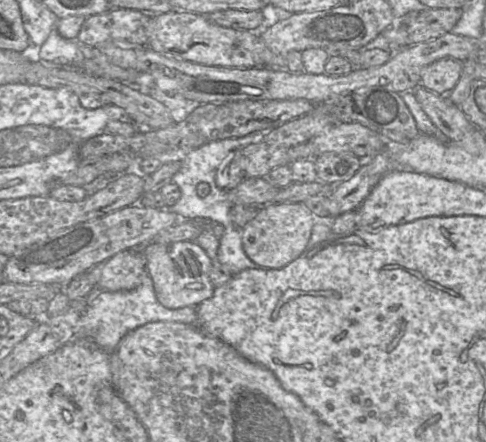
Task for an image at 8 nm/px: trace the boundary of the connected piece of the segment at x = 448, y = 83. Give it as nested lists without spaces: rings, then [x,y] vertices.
[[[443,58],[423,69],[421,85],[438,95],[449,94],[458,83],[463,64],[452,58]]]

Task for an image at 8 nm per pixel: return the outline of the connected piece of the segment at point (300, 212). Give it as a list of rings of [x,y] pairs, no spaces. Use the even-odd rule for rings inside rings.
[[[271,203],[260,207],[257,215],[242,229],[244,252],[257,267],[283,268],[308,250],[315,222],[316,218],[303,203]]]

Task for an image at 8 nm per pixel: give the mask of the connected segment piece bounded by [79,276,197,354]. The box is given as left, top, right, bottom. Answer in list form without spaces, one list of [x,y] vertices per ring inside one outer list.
[[[146,276],[143,283],[131,291],[99,291],[89,301],[79,322],[79,335],[92,340],[97,346],[112,354],[120,340],[130,331],[150,322],[179,322],[197,324],[196,307],[169,309],[157,299],[153,282]]]

